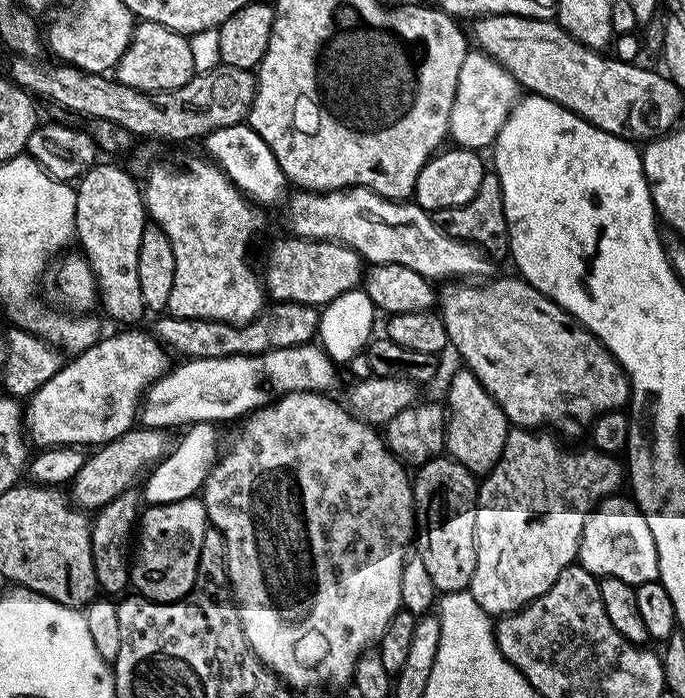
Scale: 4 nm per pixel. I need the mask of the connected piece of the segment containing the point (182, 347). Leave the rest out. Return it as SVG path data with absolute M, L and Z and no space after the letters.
M275 302L265 303L260 313L249 320L247 324L227 324L225 320L183 320L171 314L161 315L150 325L150 331L169 353L180 355L180 358L201 360L202 358L226 358L227 356L253 356L266 354L270 350L282 350L290 346L311 344L317 339L316 331L320 321L320 308L315 304L302 302Z

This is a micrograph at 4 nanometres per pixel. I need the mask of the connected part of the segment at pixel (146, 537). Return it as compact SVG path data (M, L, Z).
M200 498L145 507L138 520L138 547L130 564L131 587L153 602L185 599L193 591L202 538L209 527L204 501Z

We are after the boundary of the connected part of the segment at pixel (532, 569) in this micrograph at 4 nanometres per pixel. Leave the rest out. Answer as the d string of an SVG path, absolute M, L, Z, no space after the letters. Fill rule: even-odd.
M513 427L506 438L502 458L479 485L476 497L476 565L467 591L472 593L474 602L478 602L478 606L493 618L525 608L558 582L558 574L562 574L562 570L566 570L566 566L573 564L580 555L580 539L588 513L601 500L617 495L621 491L620 483L625 483L626 468L617 457L595 450L567 452L559 442L555 435L544 430Z

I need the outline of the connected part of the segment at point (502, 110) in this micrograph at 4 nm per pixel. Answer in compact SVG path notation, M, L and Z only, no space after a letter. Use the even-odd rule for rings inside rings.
M479 50L469 51L462 62L462 70L458 70L458 86L454 94L454 106L450 110L448 135L459 147L473 150L484 150L484 147L495 145L496 136L502 130L506 118L512 113L512 108L518 99L518 85L516 79L504 69L497 60L490 58Z

